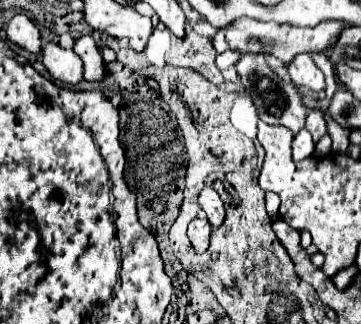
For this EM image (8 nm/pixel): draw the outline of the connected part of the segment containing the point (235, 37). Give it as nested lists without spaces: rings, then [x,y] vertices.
[[[243,17],[235,21],[235,25],[227,25],[227,29],[219,29],[213,37],[213,47],[217,53],[223,51],[239,51],[239,53],[263,53],[263,55],[275,55],[285,65],[289,65],[295,55],[299,53],[325,53],[329,49],[329,21],[319,23],[317,27],[293,27],[293,25],[281,25],[281,23],[263,23],[249,17]]]

